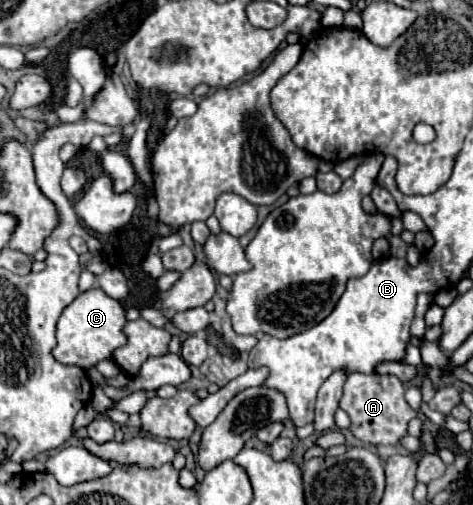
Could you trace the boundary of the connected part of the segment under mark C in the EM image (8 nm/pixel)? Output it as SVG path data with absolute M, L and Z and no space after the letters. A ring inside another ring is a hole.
M97 287L79 293L79 297L63 309L57 321L57 345L53 349L53 357L61 365L77 365L81 369L91 369L99 361L109 359L117 347L123 347L127 343L123 335L125 323L125 309L117 299L111 299Z

